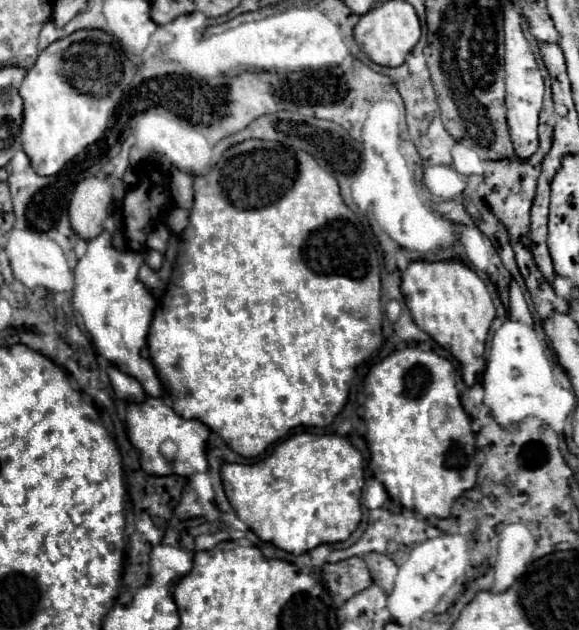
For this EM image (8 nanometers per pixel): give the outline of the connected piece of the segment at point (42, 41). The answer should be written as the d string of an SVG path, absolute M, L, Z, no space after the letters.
M47 21L45 27L41 29L41 35L39 35L39 49L45 49L47 45L51 45L53 41L57 41L61 37L63 37L61 29L57 29L53 21Z

